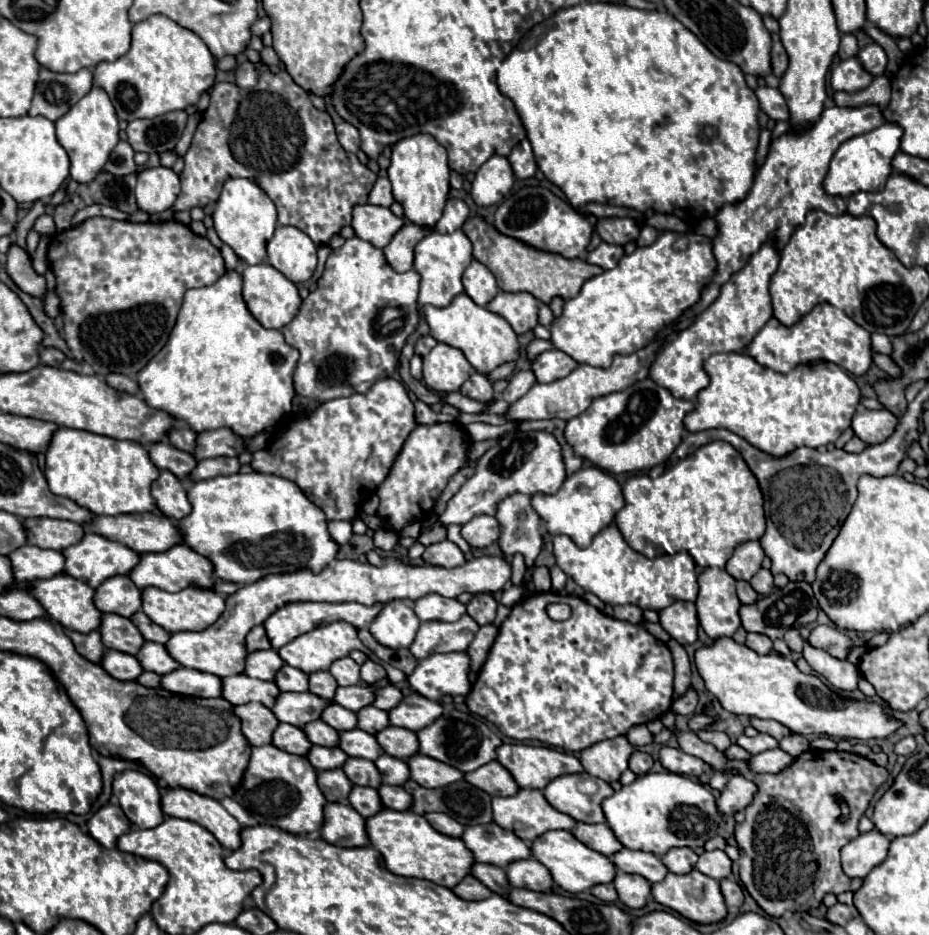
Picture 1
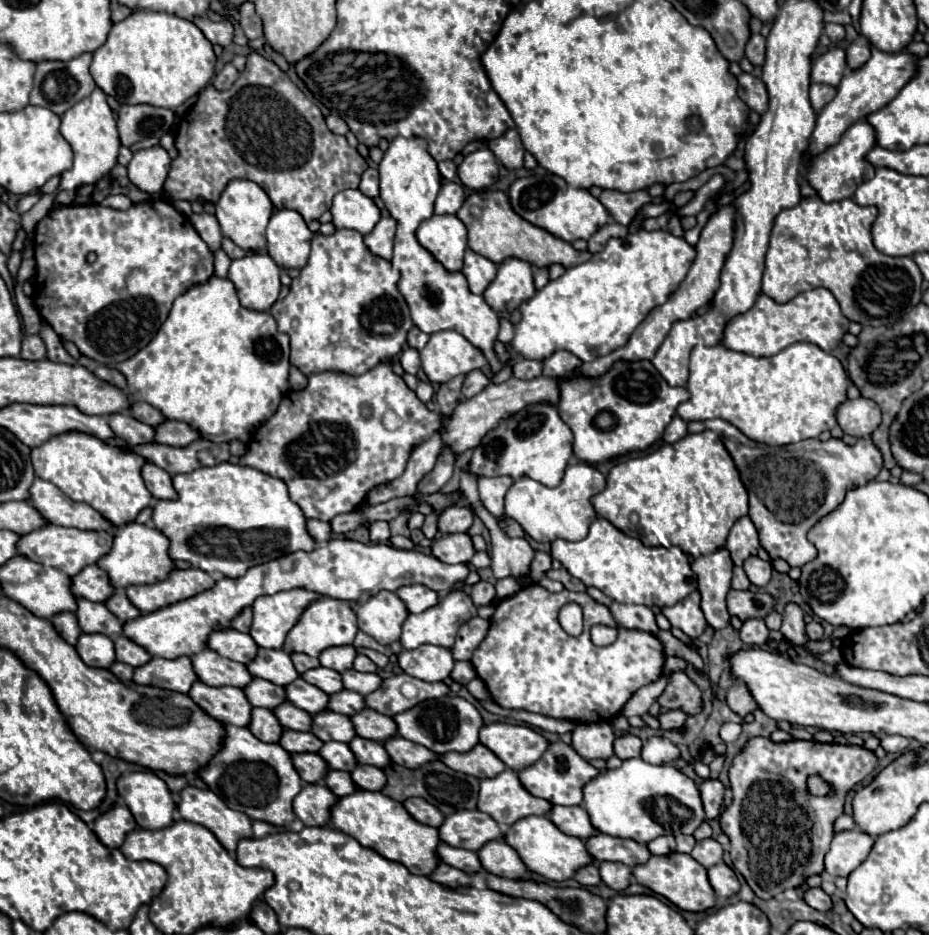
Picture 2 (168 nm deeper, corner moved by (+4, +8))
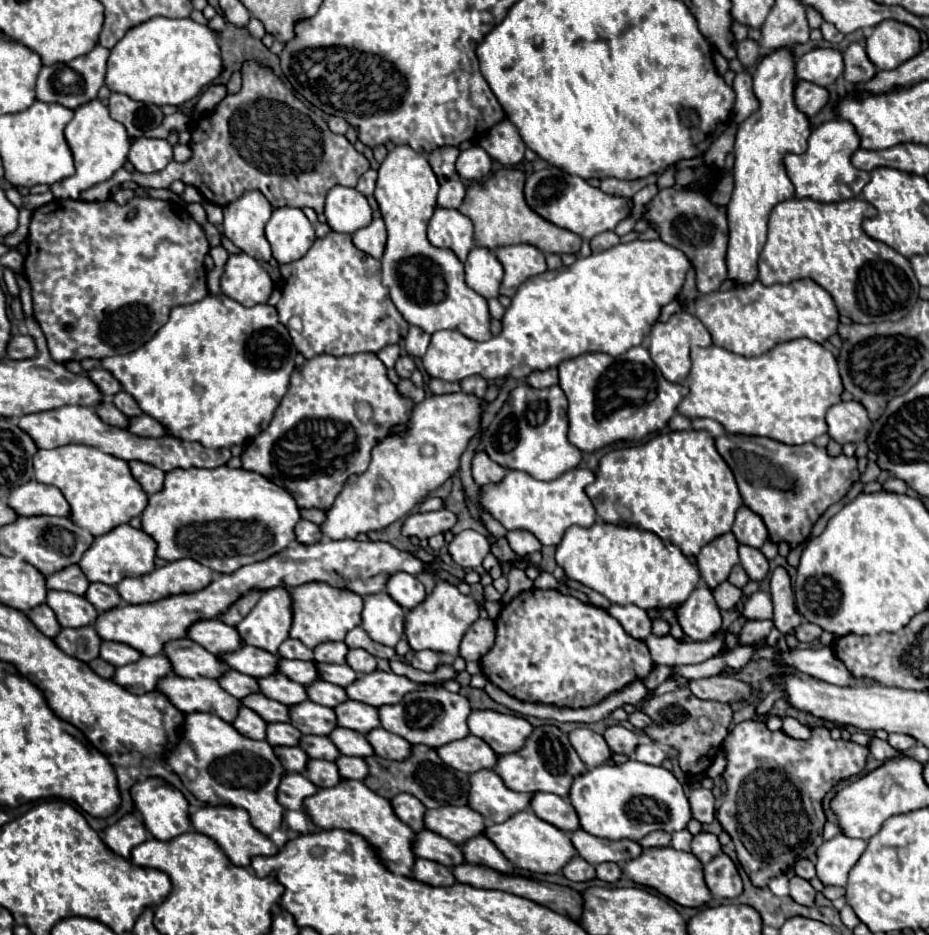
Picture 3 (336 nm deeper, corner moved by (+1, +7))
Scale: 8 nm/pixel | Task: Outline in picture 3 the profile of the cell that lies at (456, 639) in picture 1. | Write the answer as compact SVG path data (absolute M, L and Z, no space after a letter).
M438 580L432 594L428 594L416 608L406 616L406 636L412 650L434 650L438 654L456 658L460 656L460 640L466 630L478 620L478 604L464 596L454 584Z

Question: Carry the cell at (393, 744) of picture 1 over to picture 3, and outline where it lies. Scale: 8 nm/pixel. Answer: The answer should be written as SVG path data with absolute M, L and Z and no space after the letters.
M346 700L334 708L338 726L356 730L360 734L366 734L368 730L374 730L380 726L380 718L376 714L374 706L368 706L364 702Z

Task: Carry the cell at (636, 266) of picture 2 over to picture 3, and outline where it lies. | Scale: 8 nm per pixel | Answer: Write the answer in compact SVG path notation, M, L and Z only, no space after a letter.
M632 240L628 244L612 246L604 252L590 254L588 258L578 258L570 266L560 266L556 270L546 270L544 274L528 278L514 294L510 306L502 316L502 330L486 342L476 342L464 338L456 330L438 330L432 334L426 352L426 372L432 378L446 382L460 382L466 376L478 374L486 380L514 378L524 380L532 372L556 368L560 362L580 356L588 350L602 350L608 356L620 356L626 350L640 346L658 320L660 310L670 304L680 292L686 272L690 268L688 258L680 250L660 242L660 240Z

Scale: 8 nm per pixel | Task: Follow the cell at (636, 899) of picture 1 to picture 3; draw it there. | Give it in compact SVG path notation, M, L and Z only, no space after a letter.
M604 862L604 864L596 866L596 876L604 882L616 882L620 878L620 874L622 874L622 870L614 862Z

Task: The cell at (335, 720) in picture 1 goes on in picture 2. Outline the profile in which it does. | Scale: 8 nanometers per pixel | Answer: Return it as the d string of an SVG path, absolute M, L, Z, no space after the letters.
M297 679L293 681L293 685L285 685L285 691L289 693L289 701L293 705L297 705L299 709L317 715L329 709L329 695L323 693L321 689L317 689L315 685L307 683L305 679Z

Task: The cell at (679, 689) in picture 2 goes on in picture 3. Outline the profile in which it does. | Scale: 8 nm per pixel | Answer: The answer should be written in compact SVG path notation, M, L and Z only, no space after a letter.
M680 688L660 696L648 692L648 696L642 700L642 712L652 722L644 728L646 736L658 744L670 744L678 752L678 764L682 772L686 772L688 776L704 774L710 768L732 722L730 704L700 700L688 688Z

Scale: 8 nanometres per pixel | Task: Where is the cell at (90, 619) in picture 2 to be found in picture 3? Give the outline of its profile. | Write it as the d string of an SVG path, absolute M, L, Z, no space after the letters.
M48 590L46 604L54 610L58 624L64 628L88 626L92 624L92 618L96 618L98 614L96 608L84 596L76 596L72 592Z

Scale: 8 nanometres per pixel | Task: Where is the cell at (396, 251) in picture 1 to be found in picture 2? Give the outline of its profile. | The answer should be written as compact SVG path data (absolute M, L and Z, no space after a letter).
M383 217L377 223L377 227L369 235L365 235L365 245L371 249L373 255L391 261L395 229L397 229L397 221L393 217Z

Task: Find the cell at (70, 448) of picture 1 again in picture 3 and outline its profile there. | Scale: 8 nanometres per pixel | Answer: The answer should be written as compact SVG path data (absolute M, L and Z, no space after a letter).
M68 444L68 446L60 446L60 448L52 448L52 450L38 450L34 454L34 474L36 474L38 482L56 486L62 492L62 496L70 504L70 516L68 518L76 526L88 530L92 536L106 534L108 530L112 530L112 526L130 522L134 516L140 516L148 504L148 494L132 478L130 470L128 470L128 462L124 462L116 456L110 456L102 450L96 450L92 446L86 446L86 444Z

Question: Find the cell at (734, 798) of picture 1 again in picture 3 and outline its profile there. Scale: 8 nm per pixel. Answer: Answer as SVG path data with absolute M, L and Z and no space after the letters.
M692 788L688 792L688 802L690 802L690 812L692 818L698 822L712 822L714 820L714 796L706 788Z

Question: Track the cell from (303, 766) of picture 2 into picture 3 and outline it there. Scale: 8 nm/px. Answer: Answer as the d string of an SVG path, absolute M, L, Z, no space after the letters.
M276 746L274 754L288 772L304 772L308 756L298 746Z

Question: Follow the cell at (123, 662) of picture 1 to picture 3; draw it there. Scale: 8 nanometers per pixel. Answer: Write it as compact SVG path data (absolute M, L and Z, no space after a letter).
M92 626L60 628L60 632L52 640L62 652L82 662L90 662L98 658L98 650L102 642L100 638L96 638L96 630L92 630Z

